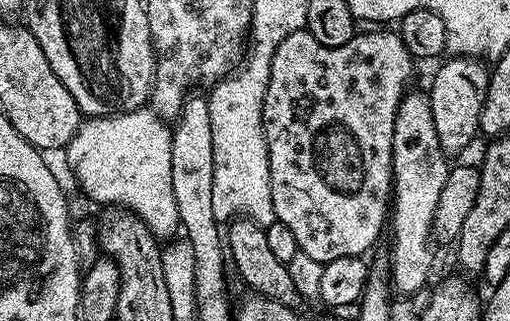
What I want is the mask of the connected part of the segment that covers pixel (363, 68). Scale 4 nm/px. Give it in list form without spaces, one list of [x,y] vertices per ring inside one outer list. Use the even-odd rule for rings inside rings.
[[[307,28],[286,36],[286,40],[282,40],[282,44],[278,44],[278,52],[274,52],[274,60],[270,64],[270,84],[266,84],[266,100],[262,104],[262,124],[270,160],[270,188],[274,196],[276,220],[286,224],[286,228],[290,228],[290,232],[294,232],[294,240],[298,240],[301,254],[323,263],[338,260],[342,256],[359,258],[367,255],[377,245],[377,243],[375,244],[376,237],[383,230],[385,233],[386,219],[390,214],[394,116],[398,104],[404,99],[406,93],[404,85],[408,82],[409,52],[406,44],[402,44],[399,33],[392,31],[391,34],[388,31],[391,29],[388,28],[369,30],[372,30],[369,34],[357,33],[355,38],[342,44],[342,48],[326,48],[326,44],[318,44],[318,40],[314,40],[314,36],[310,36]]]

